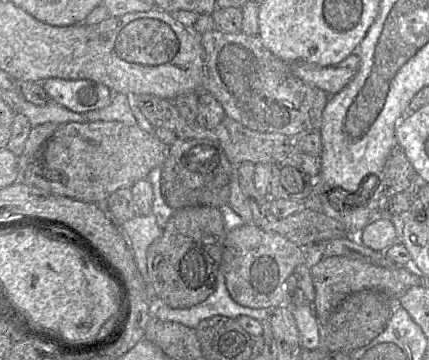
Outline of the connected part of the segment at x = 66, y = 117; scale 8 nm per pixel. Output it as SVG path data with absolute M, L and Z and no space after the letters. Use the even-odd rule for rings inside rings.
M49 99L43 106L37 106L25 101L18 113L25 115L29 119L32 128L49 122L57 125L71 122L89 122L84 114L73 112L52 99Z

